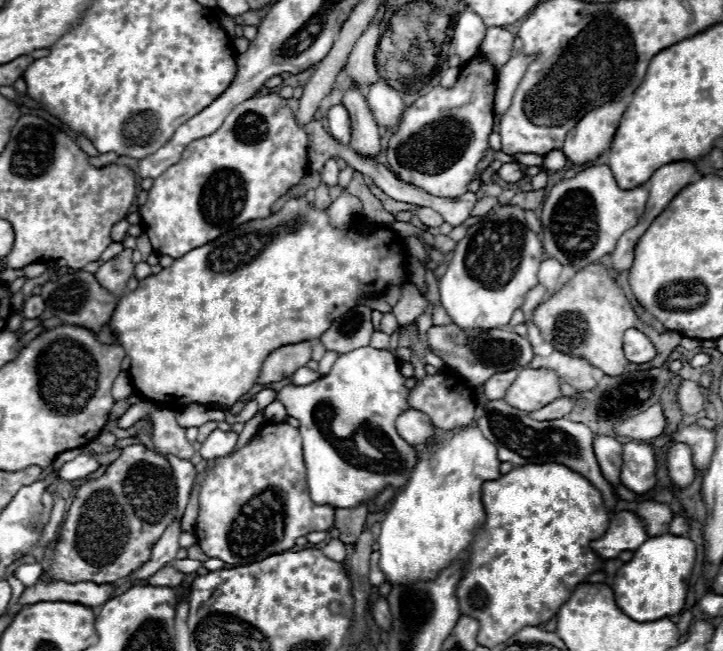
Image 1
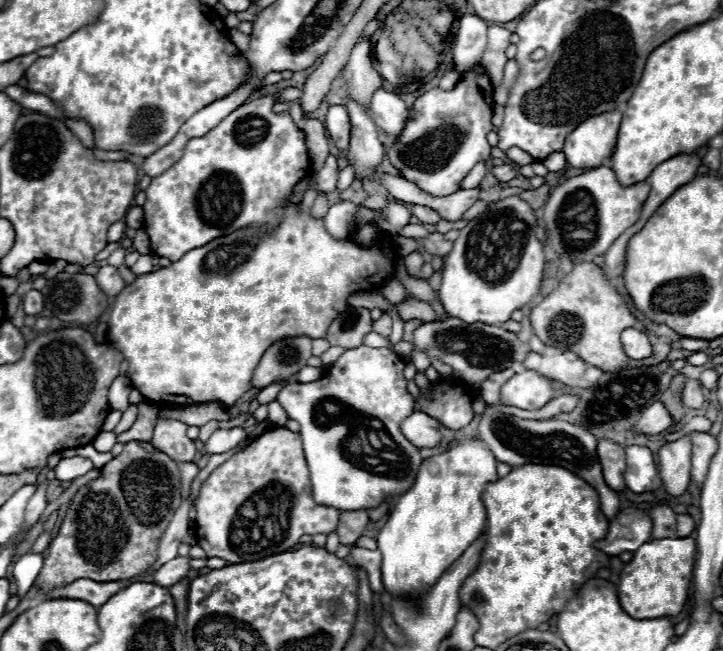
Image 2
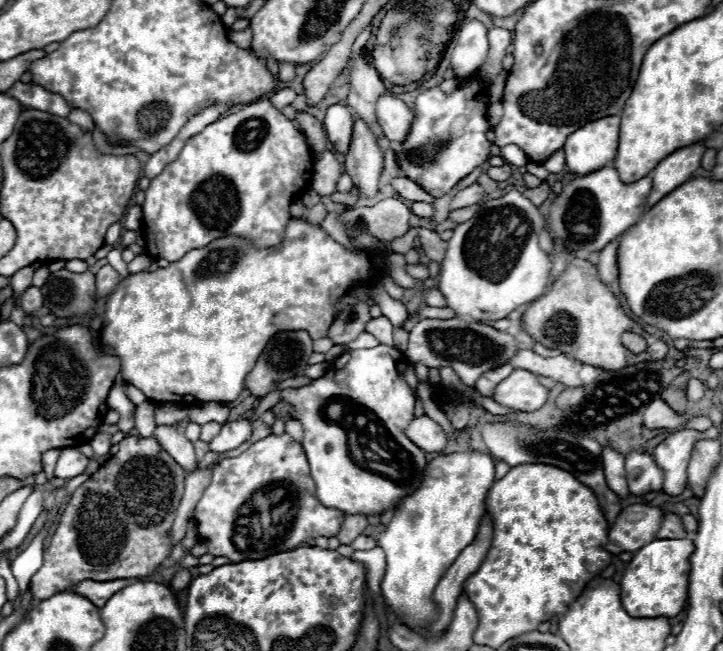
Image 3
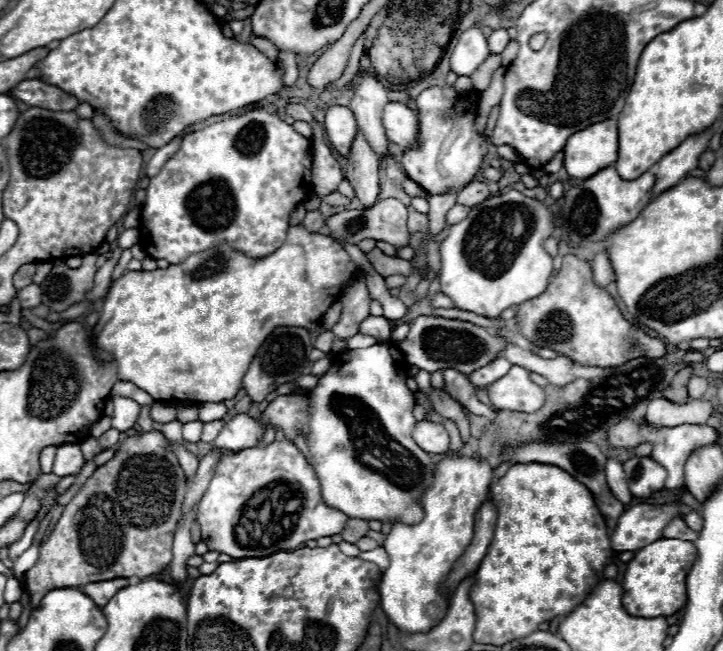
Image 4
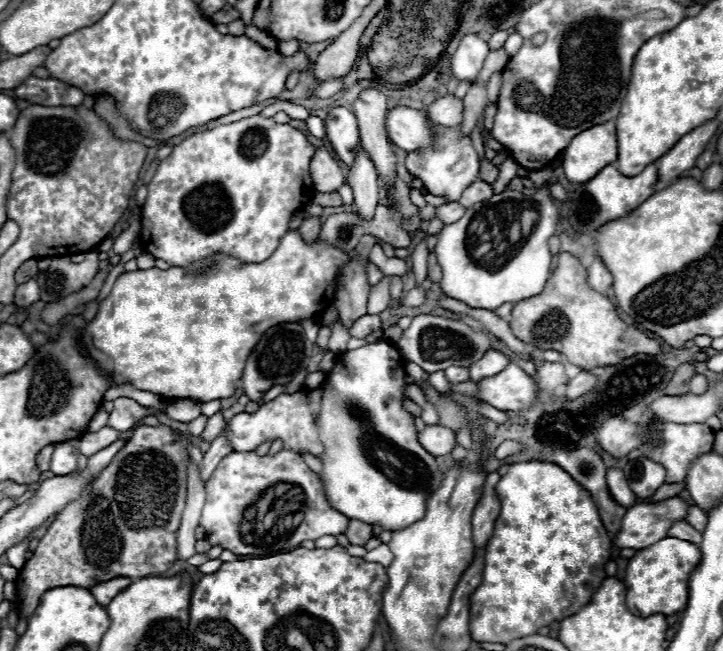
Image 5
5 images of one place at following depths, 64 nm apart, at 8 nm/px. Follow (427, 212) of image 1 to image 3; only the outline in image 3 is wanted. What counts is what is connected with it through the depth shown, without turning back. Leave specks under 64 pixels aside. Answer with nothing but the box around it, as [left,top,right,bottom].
[410,202,434,218]

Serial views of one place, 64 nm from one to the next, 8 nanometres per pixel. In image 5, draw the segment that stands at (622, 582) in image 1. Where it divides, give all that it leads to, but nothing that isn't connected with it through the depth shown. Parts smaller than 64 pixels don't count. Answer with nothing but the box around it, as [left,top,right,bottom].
[626,538,700,618]

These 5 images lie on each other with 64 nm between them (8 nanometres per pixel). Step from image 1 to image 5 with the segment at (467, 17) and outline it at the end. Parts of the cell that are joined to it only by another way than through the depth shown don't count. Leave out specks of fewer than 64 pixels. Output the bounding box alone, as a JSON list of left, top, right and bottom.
[450,34,490,80]

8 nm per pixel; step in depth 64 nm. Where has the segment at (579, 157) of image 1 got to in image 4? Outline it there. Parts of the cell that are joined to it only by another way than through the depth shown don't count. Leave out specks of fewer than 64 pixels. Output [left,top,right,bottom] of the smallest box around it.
[564,120,618,178]

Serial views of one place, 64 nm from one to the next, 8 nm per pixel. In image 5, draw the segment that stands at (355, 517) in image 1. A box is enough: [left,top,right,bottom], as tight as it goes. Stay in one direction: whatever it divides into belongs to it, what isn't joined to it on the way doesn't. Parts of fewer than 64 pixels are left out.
[344,520,372,546]

